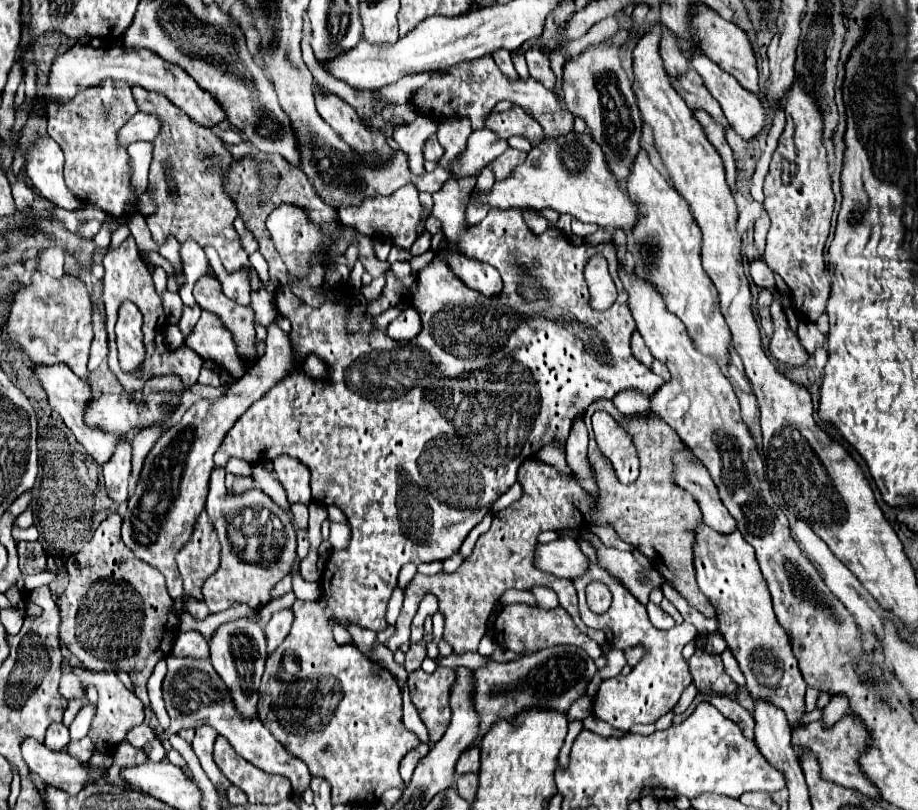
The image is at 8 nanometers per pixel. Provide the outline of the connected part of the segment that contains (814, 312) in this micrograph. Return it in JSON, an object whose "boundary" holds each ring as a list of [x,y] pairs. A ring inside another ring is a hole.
{"boundary":[[[799,79],[787,91],[785,113],[787,123],[793,119],[795,129],[789,133],[787,125],[779,137],[763,187],[763,209],[771,219],[763,259],[789,285],[799,315],[815,321],[825,311],[831,292],[823,249],[831,227],[835,195],[831,191],[827,149],[823,145],[823,117],[819,117],[819,107],[815,105],[811,93],[803,93],[803,81]]]}

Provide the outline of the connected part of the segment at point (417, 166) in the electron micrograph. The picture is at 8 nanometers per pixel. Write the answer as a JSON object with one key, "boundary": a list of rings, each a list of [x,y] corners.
{"boundary":[[[417,116],[413,122],[397,125],[393,129],[393,139],[397,141],[401,153],[407,155],[407,163],[409,163],[411,173],[415,173],[415,175],[425,173],[421,147],[427,141],[427,137],[433,135],[435,131],[437,131],[437,123],[425,116]]]}

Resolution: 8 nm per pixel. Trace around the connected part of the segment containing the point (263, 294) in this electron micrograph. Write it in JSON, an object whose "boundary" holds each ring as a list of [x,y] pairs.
{"boundary":[[[261,283],[261,287],[257,291],[251,293],[251,305],[255,309],[255,321],[269,327],[273,323],[273,319],[277,317],[277,309],[275,309],[275,299],[273,295],[267,291],[265,283]]]}

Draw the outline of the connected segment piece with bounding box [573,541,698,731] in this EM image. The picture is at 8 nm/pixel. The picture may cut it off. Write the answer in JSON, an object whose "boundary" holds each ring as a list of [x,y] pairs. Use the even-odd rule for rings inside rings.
{"boundary":[[[579,541],[583,553],[589,557],[589,573],[585,573],[583,577],[573,579],[575,587],[577,587],[577,595],[579,595],[579,613],[585,625],[595,627],[595,629],[603,629],[607,635],[607,641],[612,647],[624,649],[622,646],[639,646],[647,647],[647,655],[633,667],[633,671],[623,677],[617,675],[613,679],[605,679],[595,695],[593,701],[593,715],[601,721],[607,721],[609,725],[613,725],[615,729],[621,731],[629,731],[633,725],[637,723],[655,723],[659,717],[663,717],[665,713],[669,713],[675,703],[679,701],[683,689],[687,685],[691,685],[691,675],[689,675],[689,667],[687,661],[681,655],[681,649],[685,645],[696,638],[698,632],[696,628],[687,622],[675,625],[669,630],[655,629],[647,617],[647,609],[643,603],[639,603],[615,577],[611,577],[607,571],[603,571],[597,563],[595,551],[591,549],[591,545],[587,541]],[[591,581],[601,581],[609,587],[609,591],[613,593],[613,605],[609,607],[607,613],[597,615],[589,609],[587,599],[585,599],[585,587]]]}

